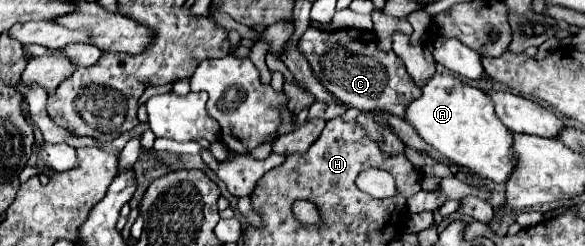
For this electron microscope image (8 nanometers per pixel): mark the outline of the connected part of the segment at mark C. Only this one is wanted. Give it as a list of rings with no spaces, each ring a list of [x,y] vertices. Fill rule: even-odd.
[[[311,27],[301,37],[299,51],[309,61],[319,83],[325,85],[335,99],[361,111],[383,109],[405,119],[405,105],[409,105],[413,97],[421,95],[419,87],[413,85],[403,61],[393,51],[381,51],[377,47],[377,37],[371,31],[341,29],[327,33]]]

